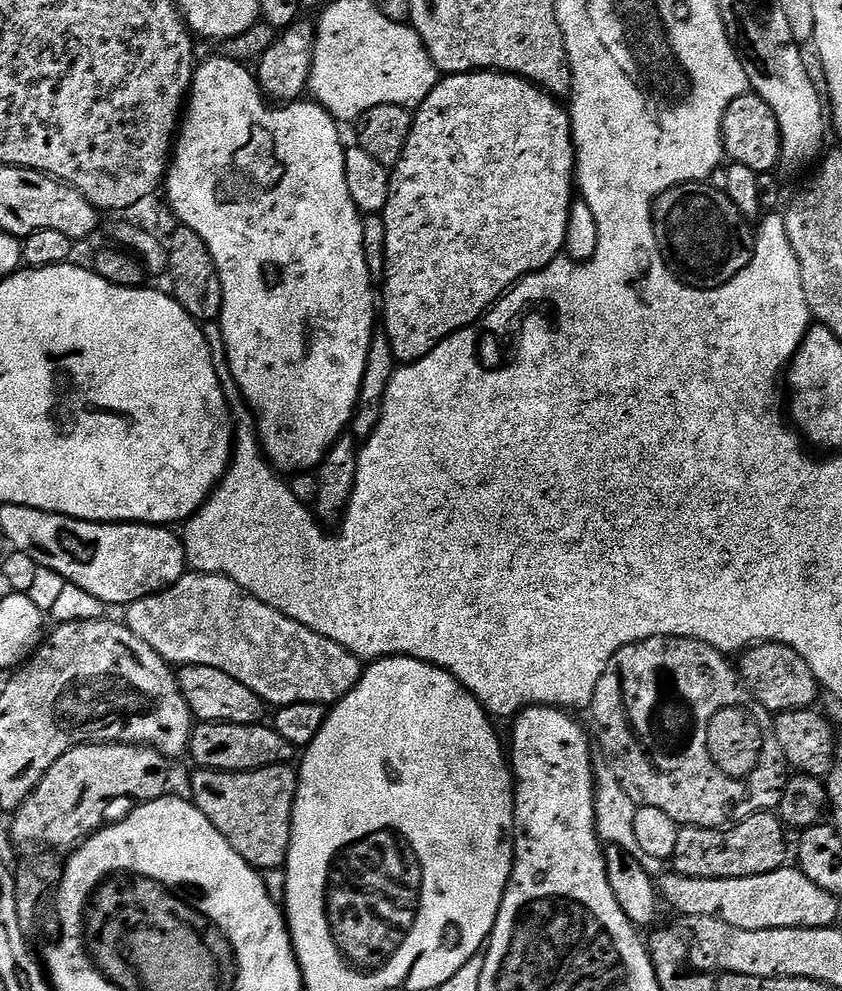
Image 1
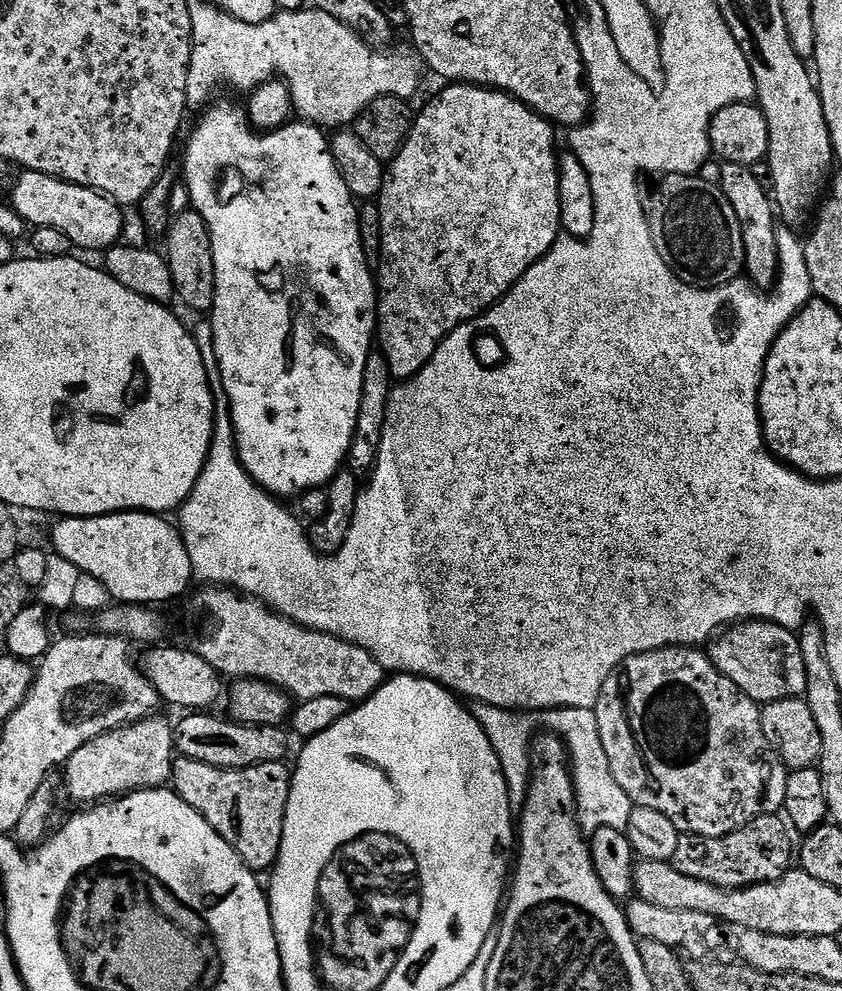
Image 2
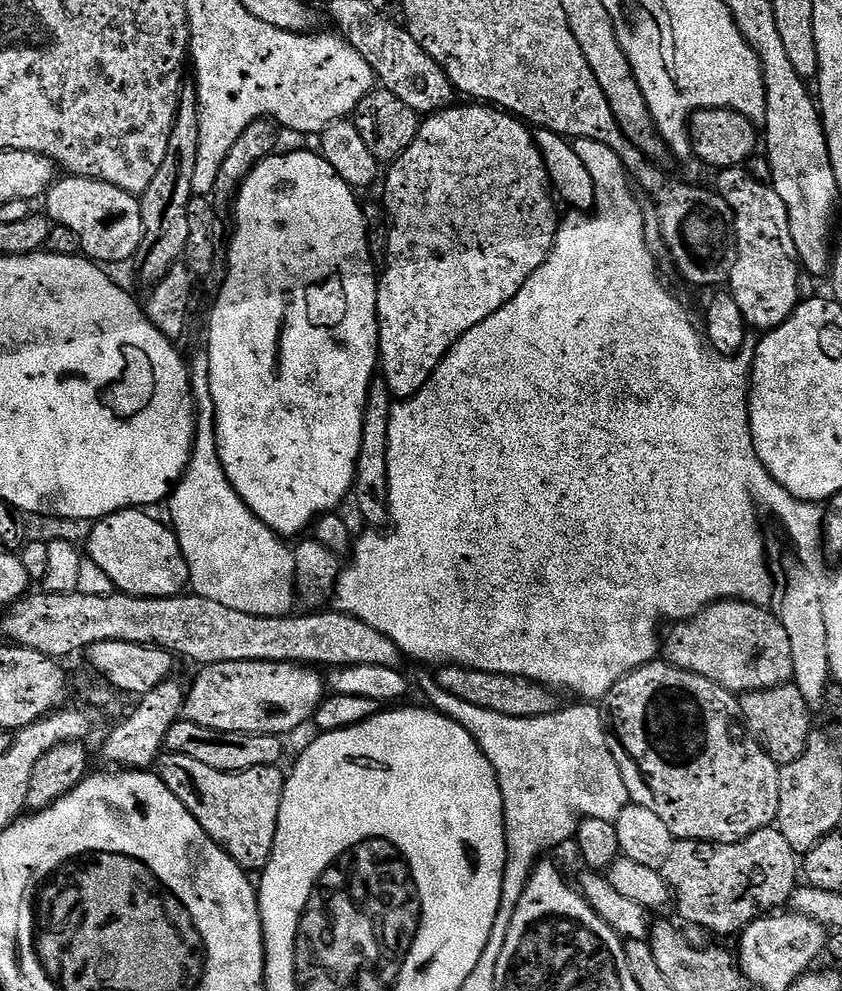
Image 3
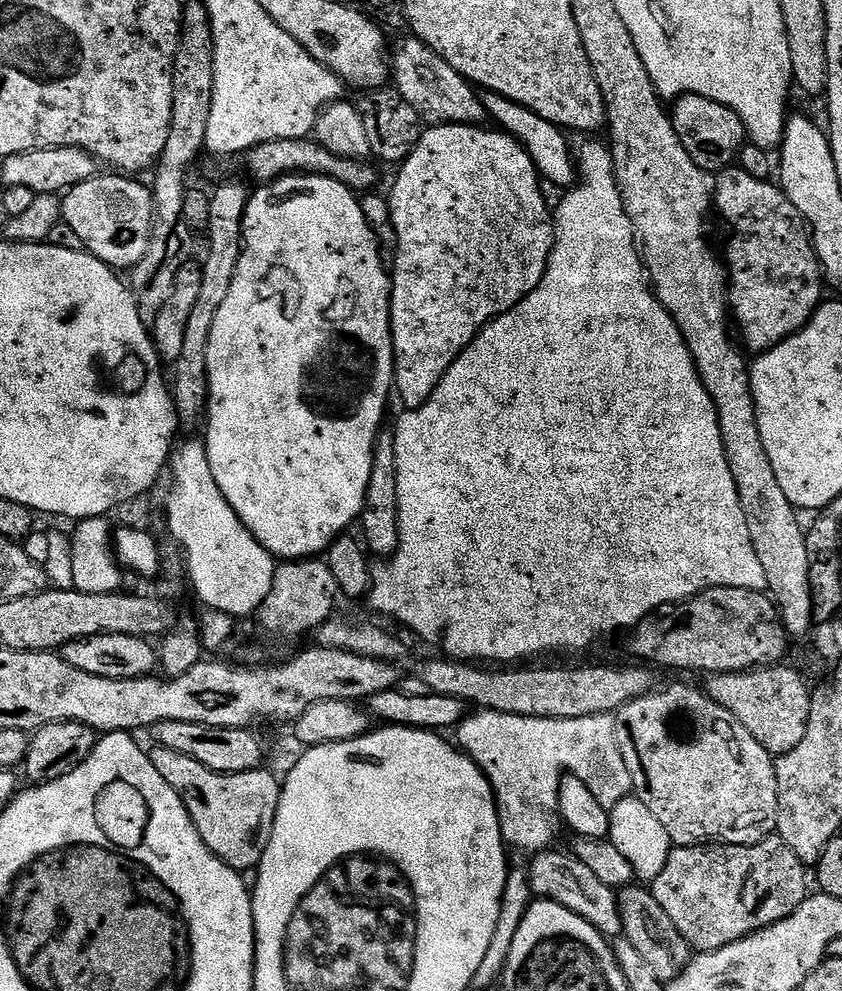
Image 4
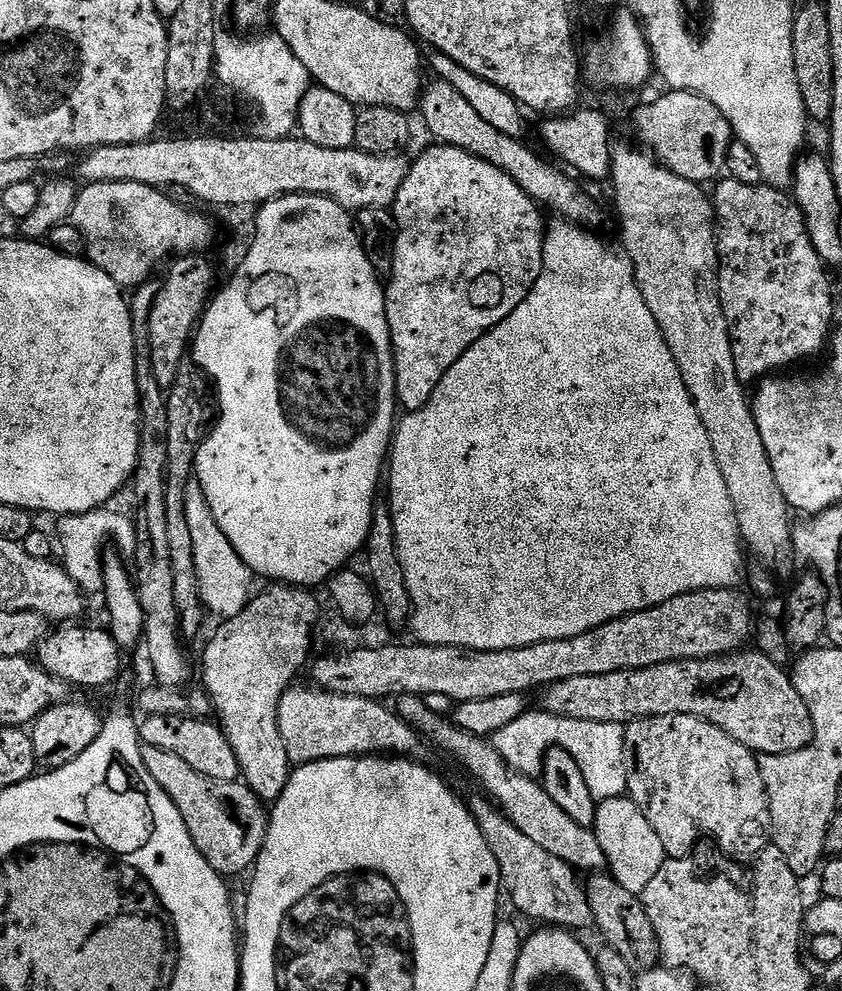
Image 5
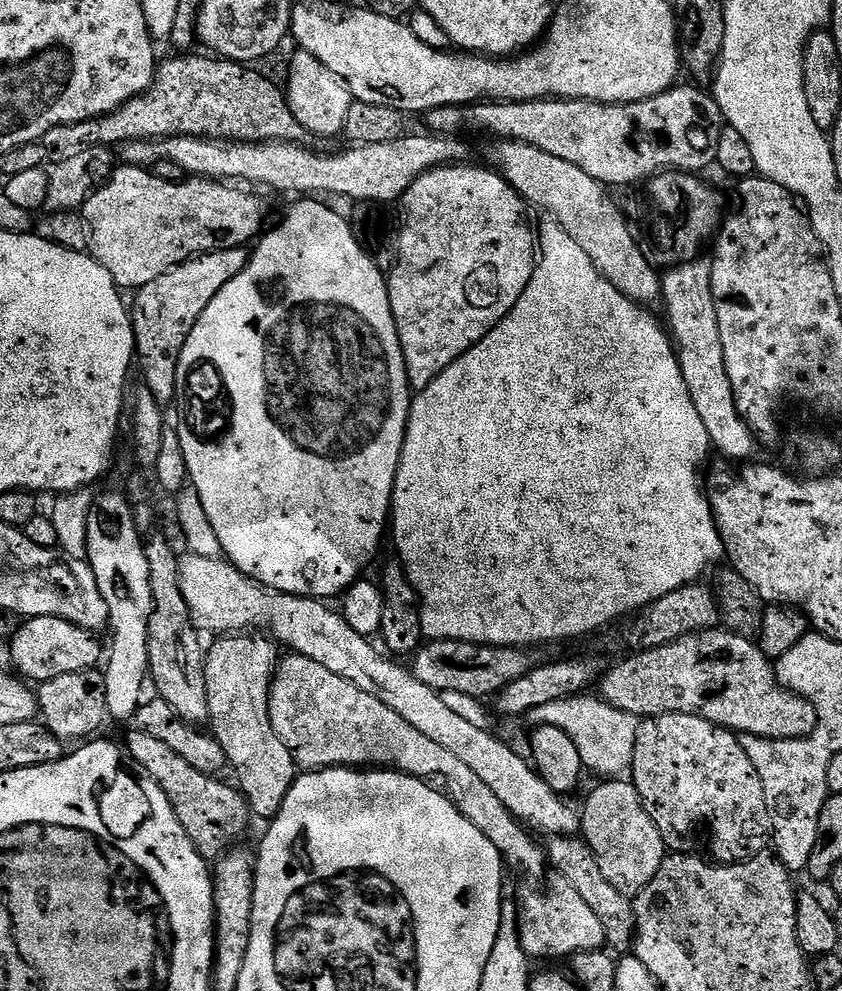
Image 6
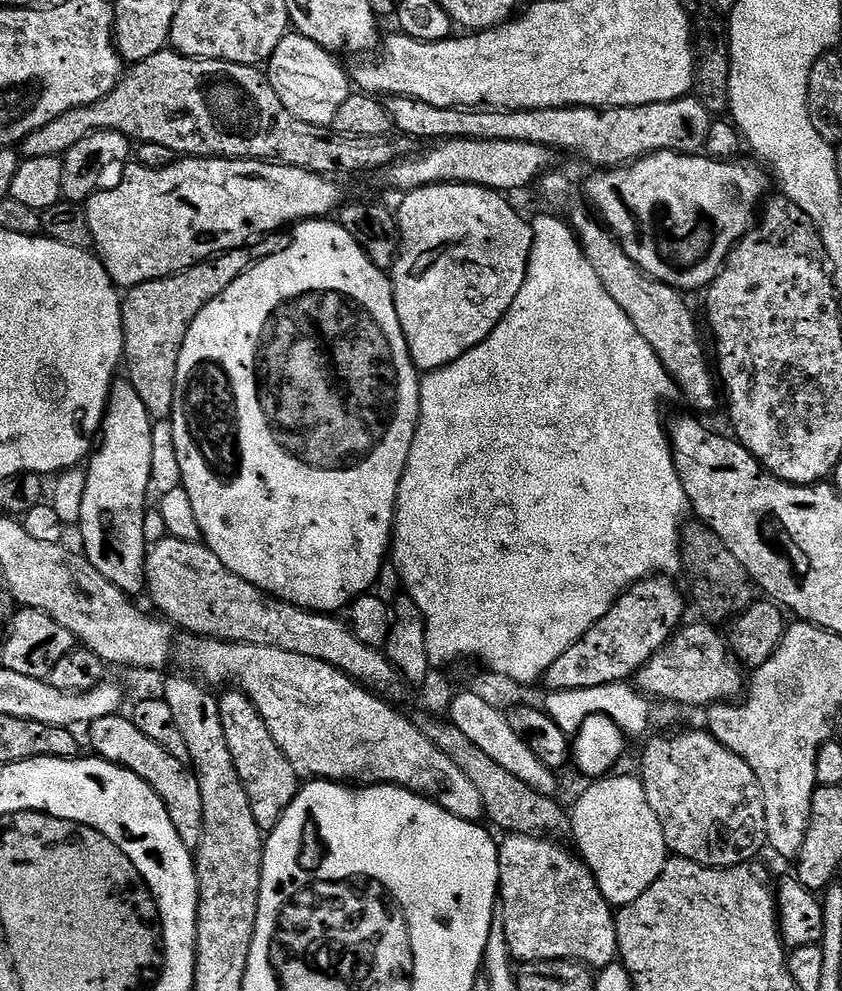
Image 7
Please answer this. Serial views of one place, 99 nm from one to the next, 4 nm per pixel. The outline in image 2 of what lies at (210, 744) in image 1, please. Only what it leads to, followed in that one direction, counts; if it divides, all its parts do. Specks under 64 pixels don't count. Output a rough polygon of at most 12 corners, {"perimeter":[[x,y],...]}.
{"perimeter":[[188,714],[176,751],[215,768],[278,764],[283,727]]}

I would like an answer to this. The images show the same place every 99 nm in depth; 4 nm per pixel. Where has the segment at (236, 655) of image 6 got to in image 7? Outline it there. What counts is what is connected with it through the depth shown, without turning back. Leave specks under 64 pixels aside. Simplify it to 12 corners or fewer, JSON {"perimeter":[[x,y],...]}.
{"perimeter":[[219,697],[222,730],[261,832],[302,777],[251,698]]}

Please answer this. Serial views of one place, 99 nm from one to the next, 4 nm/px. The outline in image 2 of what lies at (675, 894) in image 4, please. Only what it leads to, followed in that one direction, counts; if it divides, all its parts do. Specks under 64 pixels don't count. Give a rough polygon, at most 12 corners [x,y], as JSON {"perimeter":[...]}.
{"perimeter":[[761,814],[725,836],[681,835],[671,863],[735,890],[781,880],[790,828]]}

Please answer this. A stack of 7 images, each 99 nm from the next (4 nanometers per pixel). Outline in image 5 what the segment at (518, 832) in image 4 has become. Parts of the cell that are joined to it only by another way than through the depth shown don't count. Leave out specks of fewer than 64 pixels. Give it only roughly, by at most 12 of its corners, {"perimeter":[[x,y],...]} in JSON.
{"perimeter":[[525,711],[495,732],[504,760],[525,774],[549,748],[575,760],[593,794],[629,791],[625,729]]}

